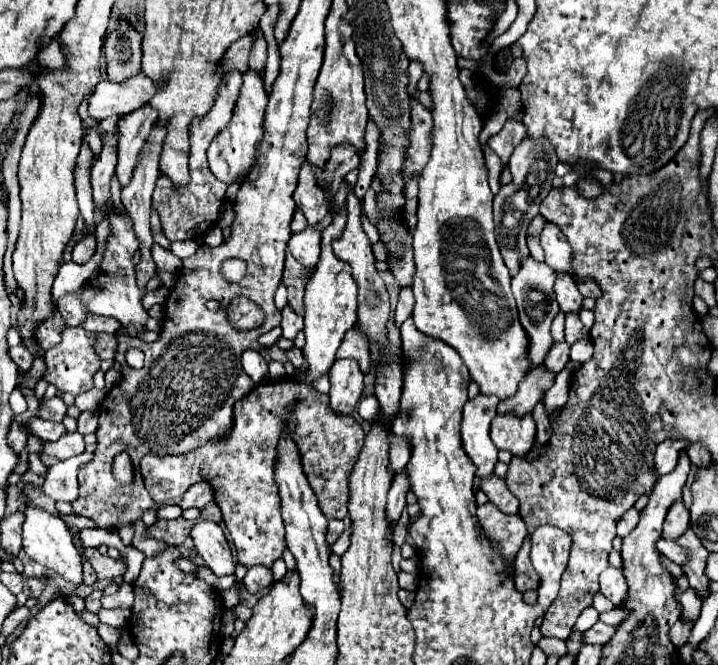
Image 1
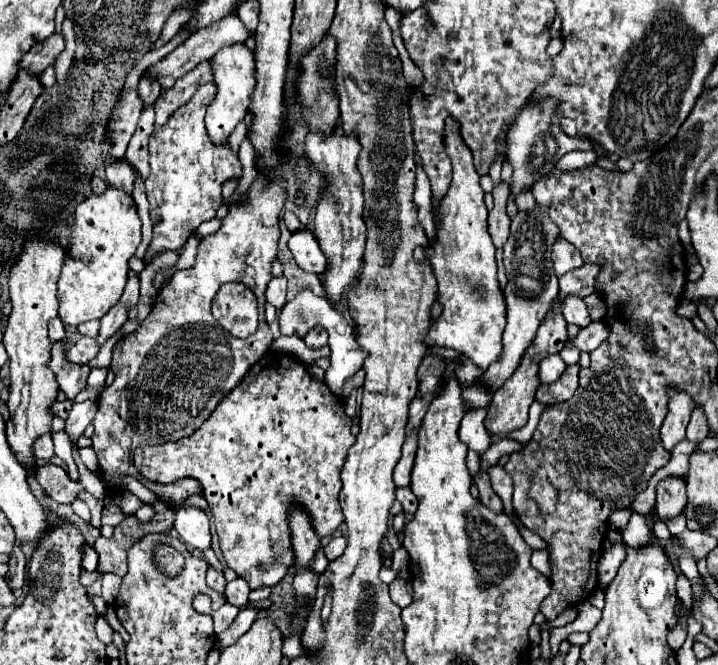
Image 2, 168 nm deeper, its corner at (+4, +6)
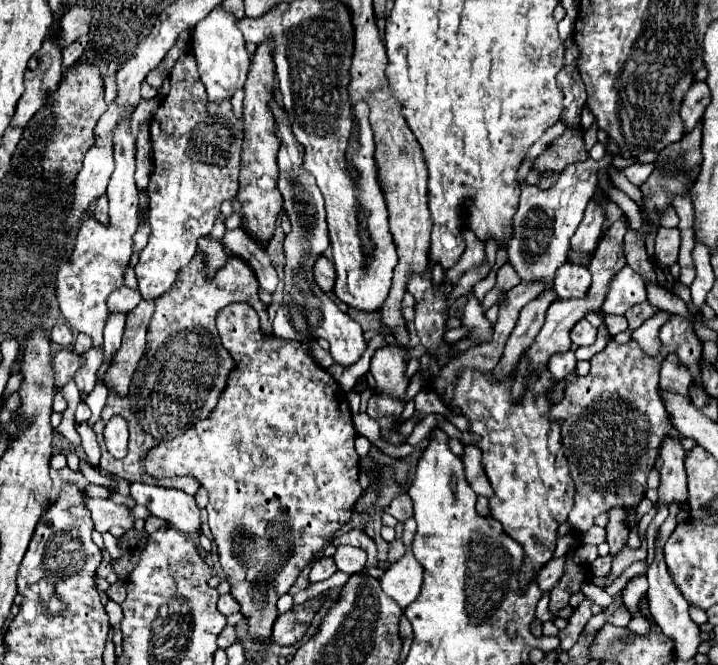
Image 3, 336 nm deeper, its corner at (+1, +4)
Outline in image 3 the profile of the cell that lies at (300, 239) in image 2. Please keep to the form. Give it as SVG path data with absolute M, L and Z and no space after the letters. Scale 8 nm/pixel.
M319 257L313 265L313 275L315 275L315 281L317 285L323 289L323 291L331 291L333 285L335 285L335 267L333 263L327 259L327 257Z

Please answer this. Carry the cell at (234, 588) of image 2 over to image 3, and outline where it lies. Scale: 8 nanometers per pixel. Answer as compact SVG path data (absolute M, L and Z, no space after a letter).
M231 593L221 595L221 597L219 597L217 607L219 607L219 609L221 609L221 613L225 613L227 617L229 617L229 615L233 615L233 613L239 613L239 611L241 611L241 605L237 603L237 599L233 599L233 595L231 595Z

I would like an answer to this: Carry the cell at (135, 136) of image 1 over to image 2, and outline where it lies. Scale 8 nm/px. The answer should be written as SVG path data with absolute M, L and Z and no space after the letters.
M140 77L138 93L140 93L140 99L144 101L144 105L152 105L160 97L160 89L162 87L152 77Z

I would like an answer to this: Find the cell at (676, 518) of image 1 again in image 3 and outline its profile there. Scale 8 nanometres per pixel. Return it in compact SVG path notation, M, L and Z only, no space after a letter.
M667 437L661 445L661 467L659 467L659 473L661 473L661 483L659 483L659 499L657 503L659 505L673 505L673 503L679 503L679 505L685 505L687 503L687 475L685 475L685 467L683 467L683 461L685 461L685 451L679 443L677 437Z

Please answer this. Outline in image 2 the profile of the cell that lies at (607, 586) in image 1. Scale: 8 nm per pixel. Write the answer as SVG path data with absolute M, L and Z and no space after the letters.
M620 539L618 543L614 543L608 551L602 553L600 561L598 561L598 581L602 585L608 585L614 577L616 577L616 571L618 567L622 565L622 561L626 559L626 545L624 541Z

